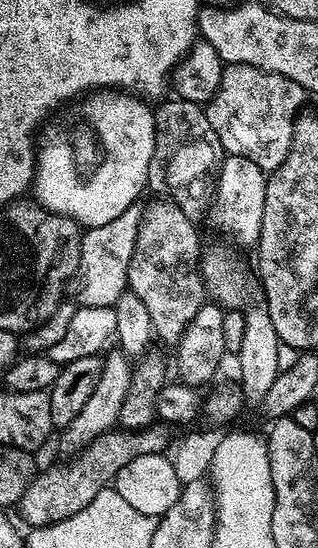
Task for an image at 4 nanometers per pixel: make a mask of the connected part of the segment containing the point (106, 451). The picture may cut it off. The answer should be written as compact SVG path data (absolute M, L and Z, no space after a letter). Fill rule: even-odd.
M154 423L148 429L114 428L91 442L84 450L72 458L70 465L57 465L46 473L38 472L27 491L21 496L19 510L25 516L29 527L54 525L75 511L83 511L99 491L110 488L113 480L128 470L130 462L137 457L150 456L153 453L164 454L170 441L170 434L161 430L160 424Z

